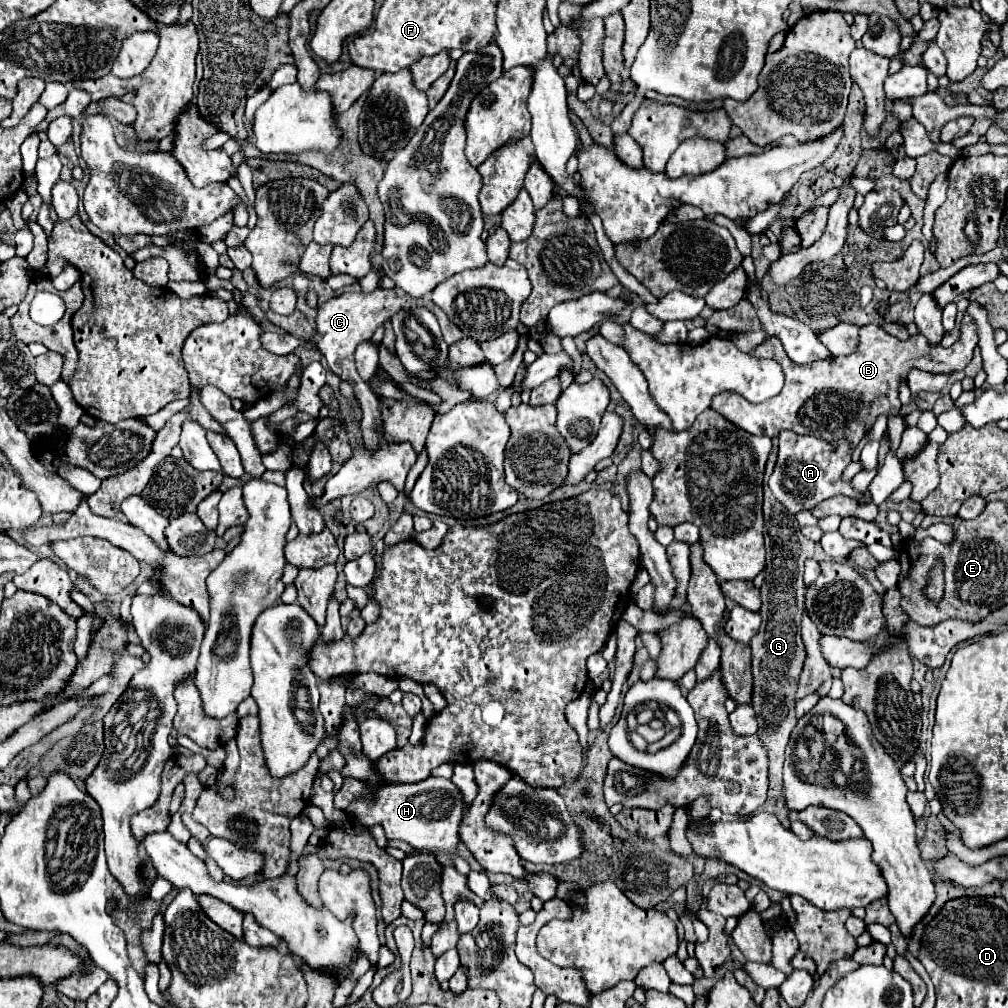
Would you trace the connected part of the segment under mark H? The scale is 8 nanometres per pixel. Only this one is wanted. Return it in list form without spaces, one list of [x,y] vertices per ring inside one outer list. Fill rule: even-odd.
[[[426,778],[418,784],[382,784],[374,800],[354,800],[346,814],[362,826],[382,824],[386,838],[400,838],[418,850],[456,850],[460,840],[458,826],[464,816],[460,790],[446,778]]]

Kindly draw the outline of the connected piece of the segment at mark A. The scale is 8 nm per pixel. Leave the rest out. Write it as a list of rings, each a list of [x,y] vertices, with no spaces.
[[[782,430],[778,440],[780,440],[778,462],[776,462],[774,474],[770,476],[768,486],[770,486],[772,494],[792,514],[796,514],[800,510],[810,510],[818,502],[822,502],[826,498],[832,498],[836,494],[858,498],[852,484],[842,480],[842,472],[852,460],[850,448],[848,448],[846,442],[838,442],[838,446],[836,446],[836,444],[830,444],[830,442],[822,442],[822,440],[814,438],[814,436],[794,434],[790,430]]]

